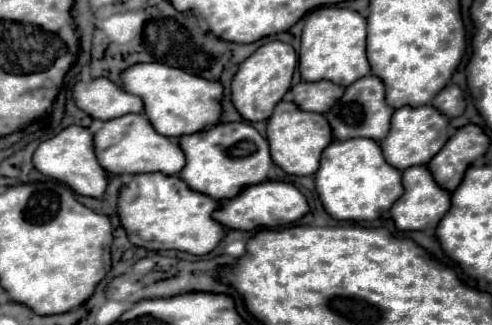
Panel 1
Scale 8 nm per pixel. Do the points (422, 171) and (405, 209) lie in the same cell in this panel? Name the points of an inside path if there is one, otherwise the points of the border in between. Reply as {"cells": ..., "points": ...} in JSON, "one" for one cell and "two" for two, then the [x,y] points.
{"cells":"one","points":[[422,192],[409,204]]}

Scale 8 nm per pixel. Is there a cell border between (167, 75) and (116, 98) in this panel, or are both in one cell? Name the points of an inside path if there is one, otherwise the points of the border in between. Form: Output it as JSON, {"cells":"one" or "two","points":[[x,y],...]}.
{"cells":"two","points":[[120,83],[120,85],[122,85],[122,87],[124,88],[124,91],[130,92],[132,95],[139,96],[140,99],[143,99],[144,113]]}

